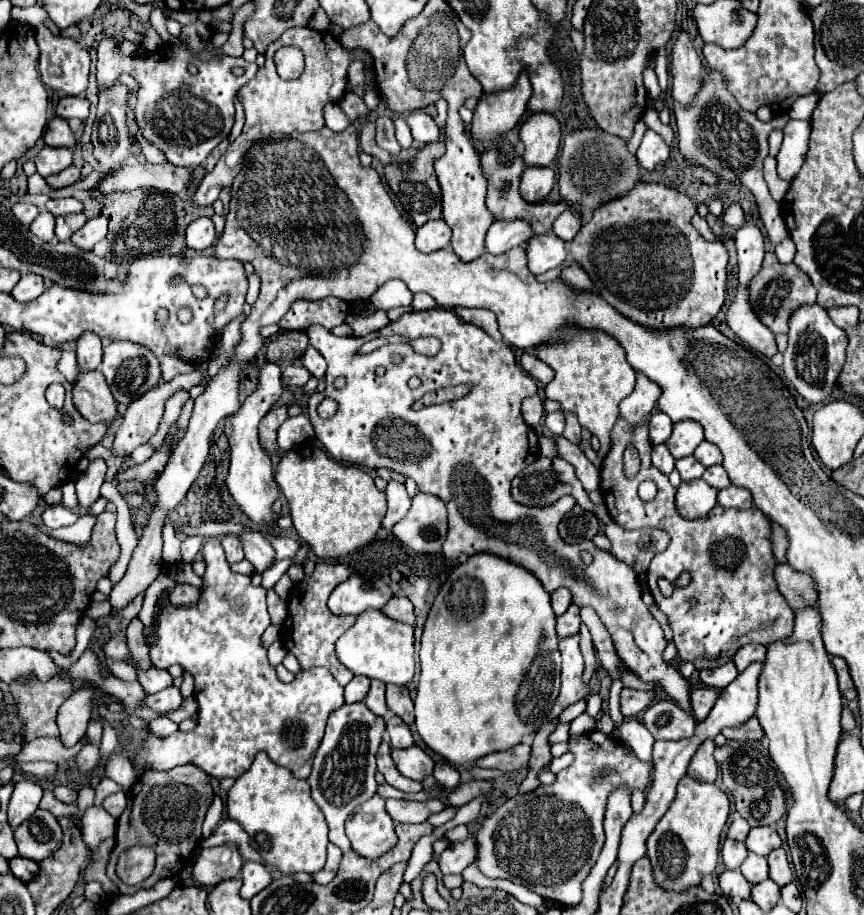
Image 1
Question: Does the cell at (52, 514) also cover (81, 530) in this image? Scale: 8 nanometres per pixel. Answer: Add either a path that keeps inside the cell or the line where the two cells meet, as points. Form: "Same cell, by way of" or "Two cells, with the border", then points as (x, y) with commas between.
Two cells, with the border (43, 524), (52, 529), (67, 527), (76, 523), (80, 518), (80, 514)

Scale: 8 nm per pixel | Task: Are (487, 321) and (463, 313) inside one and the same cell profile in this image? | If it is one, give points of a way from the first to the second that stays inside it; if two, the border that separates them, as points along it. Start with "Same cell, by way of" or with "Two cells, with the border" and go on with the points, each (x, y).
Same cell, by way of (475, 312)

